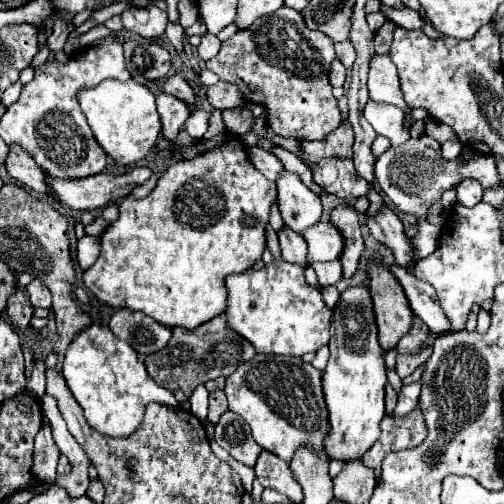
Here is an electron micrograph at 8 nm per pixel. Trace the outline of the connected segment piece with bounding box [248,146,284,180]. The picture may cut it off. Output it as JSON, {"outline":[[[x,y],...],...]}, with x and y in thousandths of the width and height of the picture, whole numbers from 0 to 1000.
{"outline":[[[512,290],[492,294],[492,306],[496,306],[496,321],[504,321],[504,329],[512,329],[508,337],[520,341],[532,357],[548,357],[556,349],[556,341],[563,337],[560,321],[544,306],[536,306],[528,298],[512,298]]]}

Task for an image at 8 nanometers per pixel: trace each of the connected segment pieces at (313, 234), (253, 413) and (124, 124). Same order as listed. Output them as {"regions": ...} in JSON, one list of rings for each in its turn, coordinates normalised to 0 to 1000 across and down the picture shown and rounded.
{"regions":[[[[627,440],[611,456],[603,456],[603,476],[611,484],[611,520],[655,520],[671,516],[683,472],[671,464],[671,452],[659,440]]],[[[508,702],[496,718],[480,718],[480,726],[472,726],[472,734],[464,734],[464,742],[448,750],[444,778],[452,786],[452,813],[468,817],[496,845],[504,873],[532,897],[544,897],[567,917],[579,913],[587,885],[615,881],[627,893],[643,897],[639,877],[651,857],[651,813],[639,778],[639,738],[631,738],[619,722],[607,722],[587,706]]],[[[214,155],[210,163],[198,163],[187,175],[163,175],[155,183],[155,206],[171,230],[171,242],[190,282],[234,329],[258,329],[282,317],[317,270],[321,246],[310,222],[306,187],[294,171],[282,171],[262,155],[250,163]]]]}

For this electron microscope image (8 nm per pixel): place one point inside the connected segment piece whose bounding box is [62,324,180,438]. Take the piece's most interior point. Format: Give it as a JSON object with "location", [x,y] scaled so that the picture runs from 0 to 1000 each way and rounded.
{"location":[218,758]}

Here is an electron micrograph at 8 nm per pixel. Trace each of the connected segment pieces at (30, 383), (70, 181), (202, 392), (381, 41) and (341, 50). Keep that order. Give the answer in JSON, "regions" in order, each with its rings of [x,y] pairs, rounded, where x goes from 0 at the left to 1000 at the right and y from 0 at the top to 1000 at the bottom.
{"regions":[[[[71,714],[63,726],[63,746],[54,756],[52,774],[71,788],[83,788],[91,772],[89,724],[83,714]]],[[[270,329],[262,333],[258,341],[242,345],[242,349],[218,349],[218,345],[187,345],[179,353],[99,353],[91,341],[87,341],[87,353],[91,353],[91,365],[95,365],[95,377],[131,409],[147,413],[147,417],[194,417],[194,413],[206,413],[210,405],[218,401],[238,401],[254,381],[262,381],[270,369],[286,365],[294,353],[298,353],[298,333],[294,329]]],[[[393,766],[385,782],[377,786],[377,817],[393,825],[393,833],[409,833],[413,821],[413,774],[405,766]]],[[[762,44],[762,52],[746,63],[746,71],[742,71],[742,95],[746,95],[750,107],[766,107],[774,99],[782,56],[786,56],[782,44]]],[[[694,79],[671,83],[671,87],[667,87],[667,107],[671,107],[671,119],[687,131],[687,139],[694,139],[698,127],[702,127],[702,115],[706,115],[706,103],[702,103],[698,83],[694,83]]]]}

